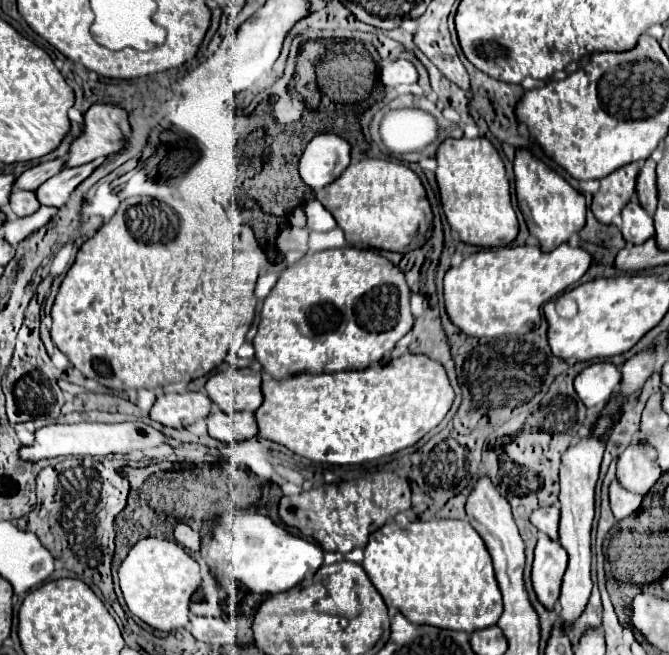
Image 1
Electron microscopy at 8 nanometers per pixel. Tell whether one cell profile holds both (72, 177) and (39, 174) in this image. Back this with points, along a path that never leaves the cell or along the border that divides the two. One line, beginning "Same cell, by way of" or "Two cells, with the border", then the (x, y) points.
Two cells, with the border (36, 191), (46, 180), (49, 180), (52, 176), (57, 176), (67, 168)

